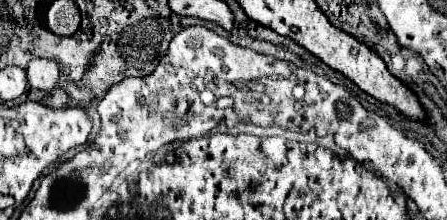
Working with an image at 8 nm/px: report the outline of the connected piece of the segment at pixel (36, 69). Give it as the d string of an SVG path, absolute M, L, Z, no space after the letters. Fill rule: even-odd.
M34 57L28 67L26 67L26 77L30 87L48 91L52 89L52 83L58 83L58 63L54 59L44 59L44 57Z

